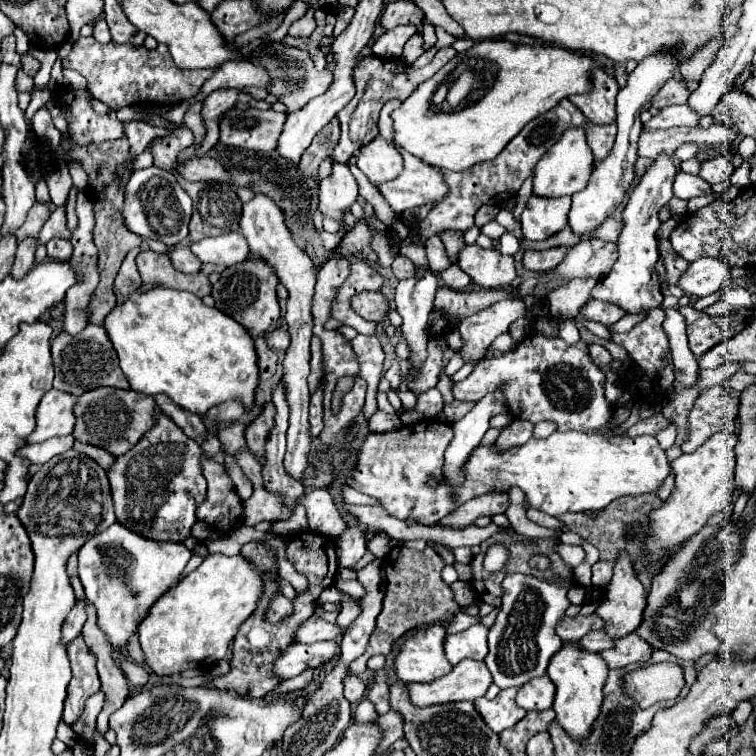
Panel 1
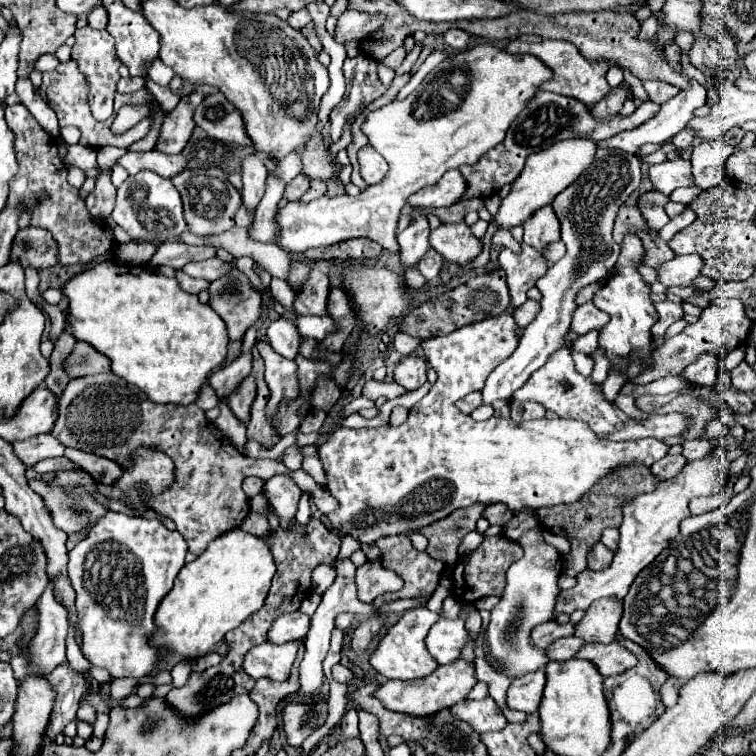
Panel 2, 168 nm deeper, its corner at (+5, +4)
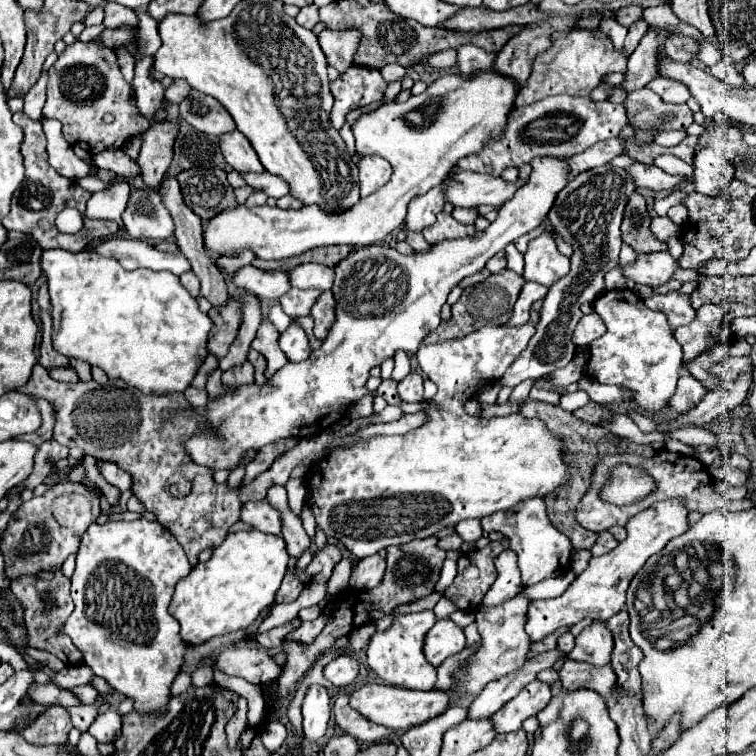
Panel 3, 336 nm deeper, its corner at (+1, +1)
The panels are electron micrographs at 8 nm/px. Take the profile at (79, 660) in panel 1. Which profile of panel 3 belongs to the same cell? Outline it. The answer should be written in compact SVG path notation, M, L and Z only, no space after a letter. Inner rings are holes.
M55 704L49 706L43 718L37 718L31 726L23 730L23 738L35 746L45 746L45 744L63 746L67 744L67 734L71 728L73 726L71 726L71 718L67 718L67 710Z

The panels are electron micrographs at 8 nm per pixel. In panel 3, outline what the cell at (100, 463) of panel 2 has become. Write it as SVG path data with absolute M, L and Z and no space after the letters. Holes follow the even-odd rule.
M99 462L97 466L99 466L101 474L105 476L105 480L107 480L109 484L117 486L121 492L125 492L125 490L129 490L129 488L131 488L133 478L131 478L131 474L129 474L129 472L121 470L119 466L113 466L111 462Z

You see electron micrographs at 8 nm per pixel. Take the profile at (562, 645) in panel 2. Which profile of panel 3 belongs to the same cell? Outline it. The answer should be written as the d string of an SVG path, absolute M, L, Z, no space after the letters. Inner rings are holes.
M549 650L543 652L531 660L527 660L521 668L517 668L515 672L491 682L491 686L485 686L483 692L471 702L467 718L489 718L491 714L495 714L501 706L505 706L505 702L513 700L525 684L529 684L531 680L535 680L535 674L551 668L555 664L557 658L561 658L563 654L559 650Z

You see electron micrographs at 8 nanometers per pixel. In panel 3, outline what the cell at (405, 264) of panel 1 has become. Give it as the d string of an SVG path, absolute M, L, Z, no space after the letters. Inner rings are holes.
M495 72L477 74L475 78L447 74L433 82L423 94L411 96L407 102L391 102L365 112L351 126L355 150L361 156L383 156L393 166L391 180L385 188L363 198L353 210L343 214L325 214L319 206L303 206L299 210L281 210L267 204L255 208L227 208L205 220L203 246L219 256L239 254L249 248L261 260L283 260L317 246L379 244L405 222L411 198L437 186L459 158L479 152L483 142L503 134L515 96L515 82Z

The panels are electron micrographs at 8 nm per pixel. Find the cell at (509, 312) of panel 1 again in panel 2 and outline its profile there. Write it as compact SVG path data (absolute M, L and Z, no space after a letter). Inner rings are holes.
M501 313L497 317L487 317L483 321L475 321L475 323L469 323L469 325L463 325L459 327L457 331L449 333L449 335L441 335L441 337L433 337L433 339L427 339L423 341L423 351L425 351L425 357L427 361L431 363L431 367L439 373L439 379L435 381L433 389L409 411L409 419L399 425L399 427L391 427L391 425L383 425L383 427L377 427L377 429L347 429L347 427L341 427L337 429L329 439L327 443L323 443L319 447L319 457L321 457L321 463L323 463L323 469L325 469L325 475L329 479L329 491L331 495L339 501L339 509L329 517L331 521L331 527L333 529L341 529L343 535L353 535L355 539L359 539L361 543L373 543L377 541L379 537L387 537L387 535L399 535L399 533L405 533L405 531L411 531L411 529L419 529L423 525L431 525L443 517L447 517L449 513L453 513L455 509L461 509L461 507L469 507L473 503L485 503L485 505L491 505L491 503L505 503L509 505L511 511L519 511L523 507L531 507L531 509L541 509L541 507L553 507L553 505L571 505L575 501L579 501L583 495L587 495L591 491L593 485L599 483L599 479L605 479L607 475L611 475L615 469L619 467L625 467L625 465L631 465L631 463L637 463L637 465L645 465L645 467L651 467L655 461L659 461L661 457L667 455L669 447L659 441L659 439L637 439L637 441L607 441L607 439L599 439L589 427L587 423L581 423L581 421L573 421L573 419L535 419L535 421L527 421L527 423L521 423L521 425L515 425L511 423L511 419L499 419L499 417L493 417L489 421L473 421L469 415L463 415L457 407L455 407L455 401L463 398L465 395L474 392L481 391L485 385L485 381L489 374L501 363L505 361L517 347L517 337L515 337L515 321L509 313Z

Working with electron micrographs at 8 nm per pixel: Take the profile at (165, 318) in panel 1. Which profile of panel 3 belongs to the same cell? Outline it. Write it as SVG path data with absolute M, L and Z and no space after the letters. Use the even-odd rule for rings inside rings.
M61 248L41 252L41 270L47 276L53 320L53 348L67 356L99 366L109 380L123 380L143 394L183 392L195 378L197 368L207 356L207 334L213 322L197 306L197 300L183 288L171 272L153 272L149 268L125 270L115 258L93 252L67 252Z

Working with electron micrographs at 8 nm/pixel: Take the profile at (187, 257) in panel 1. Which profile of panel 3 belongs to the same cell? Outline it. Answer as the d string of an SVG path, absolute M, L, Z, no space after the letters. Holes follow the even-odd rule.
M251 264L243 266L233 276L233 282L235 282L235 286L255 292L259 298L267 298L267 300L279 300L283 294L287 294L291 290L289 272L283 272L283 270L263 272Z

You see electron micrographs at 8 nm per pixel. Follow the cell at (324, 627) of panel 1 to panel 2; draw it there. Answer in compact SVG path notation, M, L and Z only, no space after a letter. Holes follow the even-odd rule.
M301 611L285 613L273 623L273 627L269 631L269 641L271 643L287 643L293 639L303 639L303 637L307 637L309 627L311 627L309 615L305 615Z

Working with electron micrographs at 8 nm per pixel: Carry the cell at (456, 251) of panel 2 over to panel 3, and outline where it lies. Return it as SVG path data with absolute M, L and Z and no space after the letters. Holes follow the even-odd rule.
M439 212L437 222L423 230L423 236L429 244L439 242L443 238L465 238L465 236L473 236L473 234L475 234L475 226L465 226L465 224L457 222L451 214L445 214L445 212Z

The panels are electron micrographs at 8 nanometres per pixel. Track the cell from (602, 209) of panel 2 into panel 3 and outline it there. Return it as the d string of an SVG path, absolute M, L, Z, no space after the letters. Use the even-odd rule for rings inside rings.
M609 164L599 166L595 170L587 170L573 178L555 198L553 208L549 210L549 222L553 230L563 234L563 240L569 242L575 250L571 256L571 272L567 278L561 278L551 286L547 298L543 300L541 320L537 324L537 332L531 338L527 350L507 368L501 386L515 388L519 382L527 378L541 378L545 374L555 372L557 368L567 366L575 354L575 344L571 342L571 334L579 322L581 304L595 302L595 298L605 290L603 276L619 266L619 248L621 248L621 218L627 204L627 198L633 194L635 184L631 176L623 168L613 168Z

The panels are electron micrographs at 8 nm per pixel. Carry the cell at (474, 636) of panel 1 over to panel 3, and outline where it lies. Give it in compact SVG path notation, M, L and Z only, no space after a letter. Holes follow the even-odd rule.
M437 620L425 636L425 658L433 666L439 666L447 656L453 656L465 648L463 630L451 620Z

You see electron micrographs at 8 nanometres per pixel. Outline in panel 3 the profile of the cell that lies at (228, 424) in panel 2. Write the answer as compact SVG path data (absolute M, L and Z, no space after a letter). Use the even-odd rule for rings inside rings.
M221 368L213 370L209 376L207 376L207 394L211 398L217 398L219 394L223 394L223 384L221 384Z

